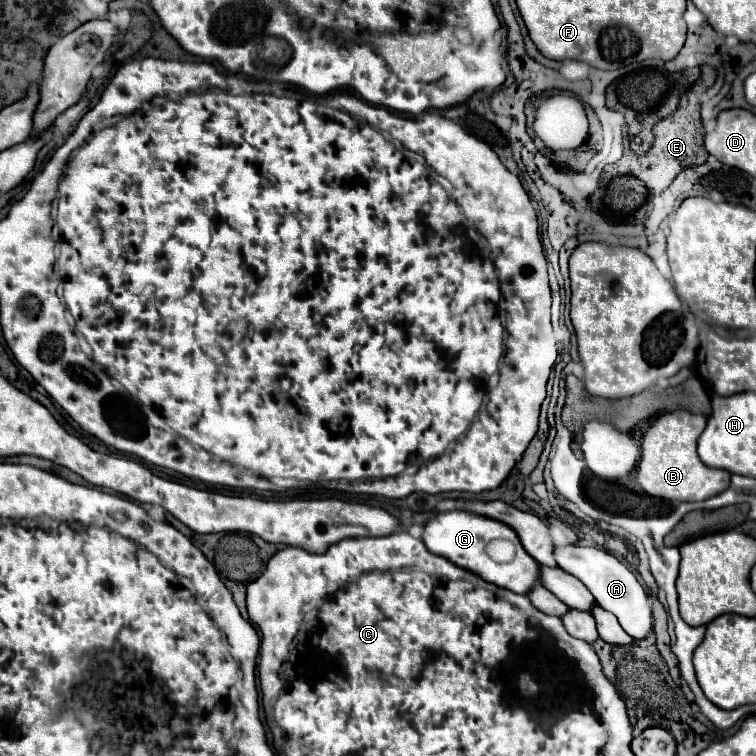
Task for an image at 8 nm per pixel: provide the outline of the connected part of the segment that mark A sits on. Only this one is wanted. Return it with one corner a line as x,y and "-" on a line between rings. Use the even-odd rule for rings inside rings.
557,546
555,548
555,560
557,560
559,568
563,568
565,572
579,578
593,592
593,596
595,596
595,600
601,608
605,608
605,610
609,610
611,614
617,616
619,624
623,626
623,630
631,638
643,640
651,634
653,614
651,614
649,596
643,590
643,586
639,584
637,576
623,562
619,562
613,554
609,554
607,550
601,550
601,548

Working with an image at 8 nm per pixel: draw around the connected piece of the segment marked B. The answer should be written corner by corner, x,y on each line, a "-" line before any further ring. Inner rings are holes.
687,410
661,414
653,422
653,426
643,436
641,456
635,468
637,482
649,496
679,502
699,502
729,488
731,474
725,470
705,466
697,456
697,440
705,430
705,424
707,424
705,416
691,414

